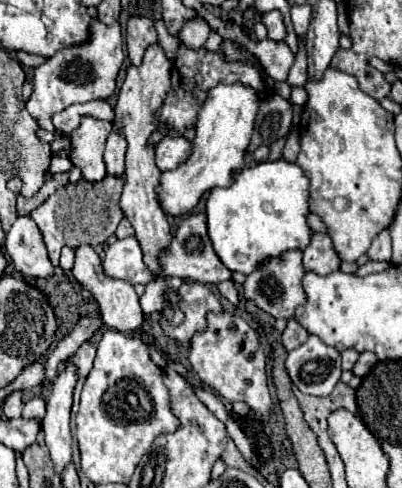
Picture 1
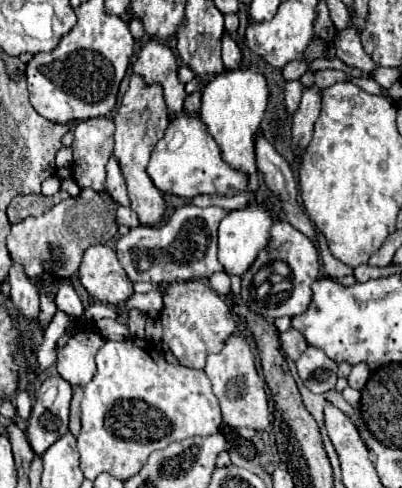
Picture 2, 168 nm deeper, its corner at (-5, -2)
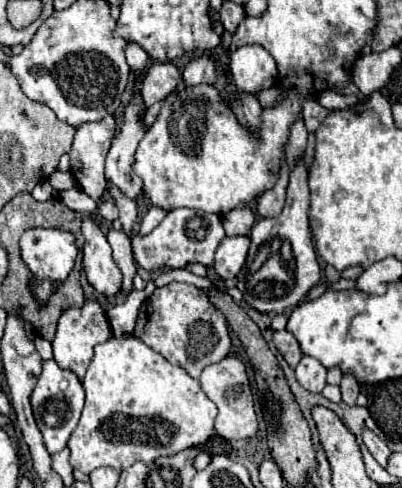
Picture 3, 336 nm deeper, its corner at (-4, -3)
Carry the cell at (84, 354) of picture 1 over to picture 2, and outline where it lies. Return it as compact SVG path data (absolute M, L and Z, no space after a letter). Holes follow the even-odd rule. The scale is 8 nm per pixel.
M79 321L77 333L59 349L57 373L73 387L85 387L95 375L95 353L105 343L97 333L95 321Z

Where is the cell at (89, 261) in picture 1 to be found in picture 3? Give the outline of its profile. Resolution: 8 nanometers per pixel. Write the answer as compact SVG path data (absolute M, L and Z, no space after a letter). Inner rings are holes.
M92 218L82 222L82 234L86 238L82 248L82 262L88 282L96 292L104 296L116 296L122 286L122 272L112 258L112 248L102 234L102 230L94 224Z

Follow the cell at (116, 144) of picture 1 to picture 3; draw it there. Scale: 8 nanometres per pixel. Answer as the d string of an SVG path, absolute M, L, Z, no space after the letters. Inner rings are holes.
M112 182L108 184L108 194L112 196L112 200L114 200L114 204L118 206L118 210L120 210L120 222L122 222L122 230L130 236L132 234L132 226L134 226L134 222L136 222L136 216L138 216L138 212L136 212L136 202L132 200L132 198L126 198Z

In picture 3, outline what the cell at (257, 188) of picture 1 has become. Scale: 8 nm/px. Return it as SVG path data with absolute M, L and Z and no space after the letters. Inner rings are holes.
M226 236L216 248L214 268L220 278L236 278L238 270L244 266L250 248L250 236Z

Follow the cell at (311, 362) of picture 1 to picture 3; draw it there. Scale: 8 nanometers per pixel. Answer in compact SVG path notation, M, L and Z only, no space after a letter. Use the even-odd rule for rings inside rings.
M302 356L300 364L296 366L296 378L298 378L298 382L306 390L310 390L314 394L318 394L318 392L324 390L324 386L326 386L326 372L328 370L316 358L312 358L312 356Z

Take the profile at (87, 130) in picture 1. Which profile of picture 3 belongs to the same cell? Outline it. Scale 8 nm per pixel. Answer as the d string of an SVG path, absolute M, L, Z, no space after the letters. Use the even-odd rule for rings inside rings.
M106 116L100 122L86 122L78 126L72 142L70 166L74 178L82 186L82 190L96 202L108 186L104 176L104 160L114 134L116 122L112 116Z

